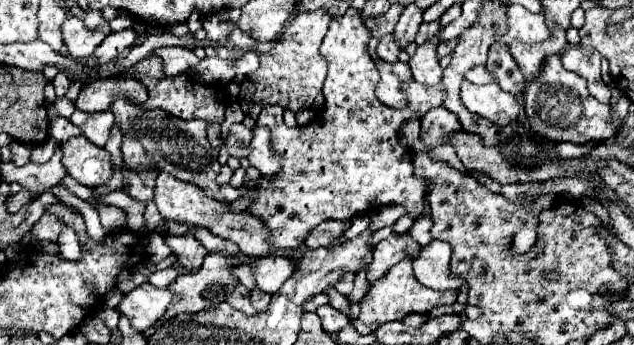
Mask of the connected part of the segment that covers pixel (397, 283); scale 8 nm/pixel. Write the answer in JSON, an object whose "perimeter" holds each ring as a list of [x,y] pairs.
{"perimeter":[[[406,257],[394,267],[390,267],[384,273],[384,277],[380,277],[376,283],[370,285],[370,289],[364,295],[364,303],[362,303],[358,319],[364,325],[400,321],[410,313],[428,313],[432,307],[438,307],[438,305],[454,305],[456,297],[458,297],[458,291],[434,291],[434,289],[420,285],[412,271],[412,259]]]}

